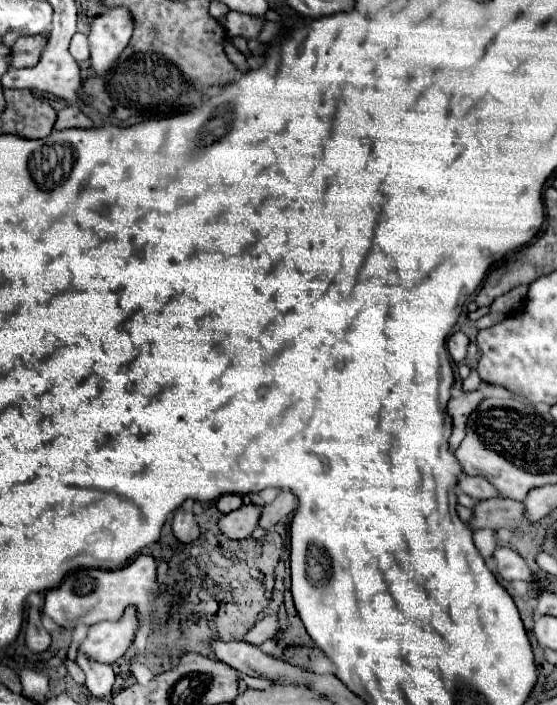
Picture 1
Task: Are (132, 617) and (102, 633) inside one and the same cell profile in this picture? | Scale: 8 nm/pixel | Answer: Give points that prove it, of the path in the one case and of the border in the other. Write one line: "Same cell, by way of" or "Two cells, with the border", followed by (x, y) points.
Same cell, by way of (118, 631)

